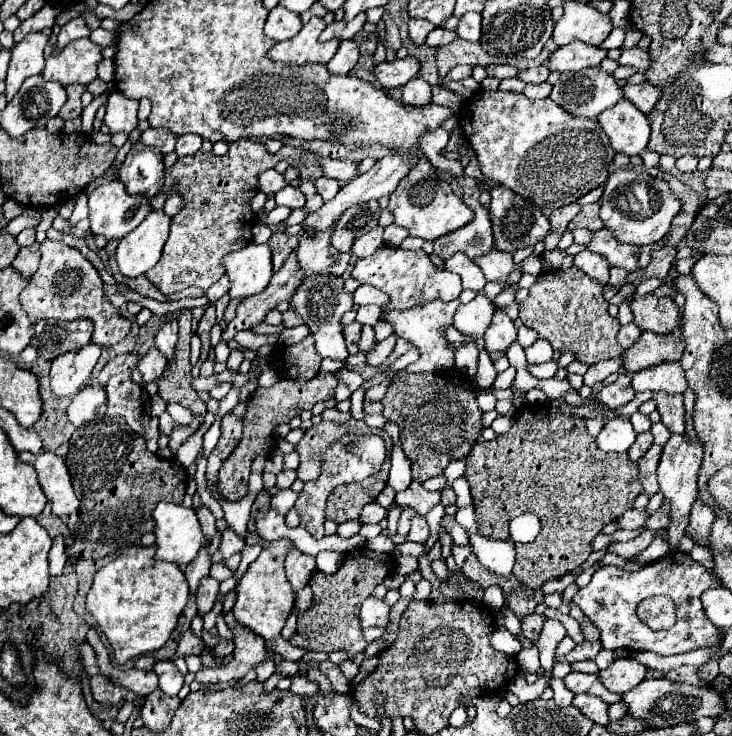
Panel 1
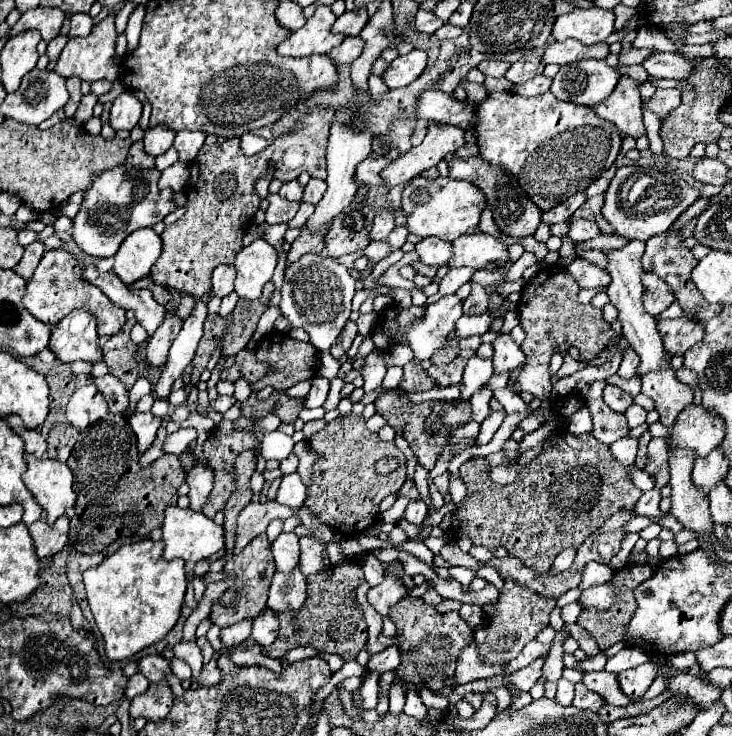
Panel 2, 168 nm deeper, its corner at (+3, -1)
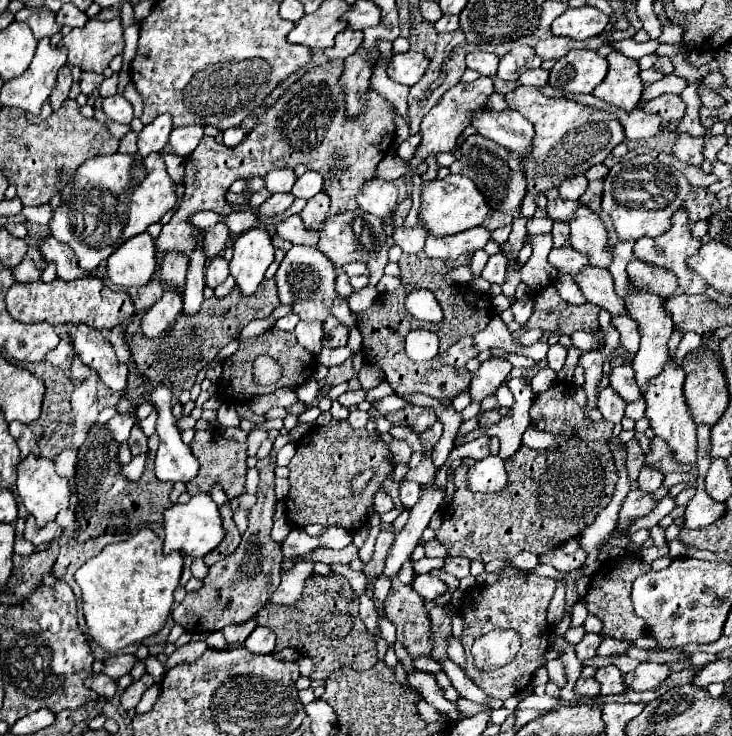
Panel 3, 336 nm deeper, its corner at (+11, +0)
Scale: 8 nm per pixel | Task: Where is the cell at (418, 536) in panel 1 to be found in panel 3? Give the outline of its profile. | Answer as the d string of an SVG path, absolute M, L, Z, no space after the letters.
M404 482L400 486L400 500L404 504L404 508L414 508L416 502L420 500L420 484L418 482Z

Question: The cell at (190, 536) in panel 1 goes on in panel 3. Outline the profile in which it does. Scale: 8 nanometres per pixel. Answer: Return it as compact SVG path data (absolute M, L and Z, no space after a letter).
M198 494L190 498L188 504L174 504L164 510L164 554L180 552L192 558L202 558L212 552L224 538L222 520L218 514L218 506L208 494Z

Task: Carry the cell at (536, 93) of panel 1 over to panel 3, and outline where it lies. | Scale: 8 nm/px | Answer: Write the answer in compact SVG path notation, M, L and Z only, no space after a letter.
M536 68L536 70L526 70L518 82L522 86L544 86L548 82L548 72L542 70L542 68Z

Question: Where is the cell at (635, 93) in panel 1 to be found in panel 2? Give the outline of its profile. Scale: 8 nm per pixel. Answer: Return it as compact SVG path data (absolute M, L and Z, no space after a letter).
M656 89L656 95L646 103L646 107L650 111L654 111L658 115L658 119L664 119L672 113L672 109L676 109L680 105L680 91L678 89Z

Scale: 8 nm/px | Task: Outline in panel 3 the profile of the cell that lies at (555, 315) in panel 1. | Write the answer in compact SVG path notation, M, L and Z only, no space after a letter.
M548 284L534 292L534 312L524 328L540 328L552 334L574 334L578 330L596 330L598 328L598 314L600 306L596 304L582 304L572 306L564 302L554 284Z

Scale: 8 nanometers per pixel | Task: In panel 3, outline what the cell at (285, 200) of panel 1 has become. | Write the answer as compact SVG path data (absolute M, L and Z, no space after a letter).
M286 168L272 170L266 176L266 188L272 194L276 194L276 192L290 192L294 182L296 182L296 176L294 176L294 170L290 170L290 168L288 170Z

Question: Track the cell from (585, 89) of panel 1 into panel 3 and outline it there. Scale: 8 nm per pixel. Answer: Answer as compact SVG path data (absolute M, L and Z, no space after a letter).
M576 50L556 60L550 70L548 86L558 88L564 94L590 94L606 78L606 72L606 58L592 50Z

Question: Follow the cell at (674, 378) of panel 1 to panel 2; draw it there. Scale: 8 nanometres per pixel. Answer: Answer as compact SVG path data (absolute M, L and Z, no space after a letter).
M630 241L626 247L622 249L610 249L606 251L606 257L608 257L608 265L606 265L606 271L610 273L612 277L612 283L608 287L608 297L610 297L610 303L618 309L620 313L620 323L622 323L622 333L628 337L632 349L640 355L642 363L638 367L638 375L644 375L648 371L656 371L662 363L662 357L666 355L664 351L664 345L660 341L660 333L656 329L656 319L652 315L648 315L642 307L642 265L640 265L640 259L642 259L642 253L644 253L644 243L642 241Z

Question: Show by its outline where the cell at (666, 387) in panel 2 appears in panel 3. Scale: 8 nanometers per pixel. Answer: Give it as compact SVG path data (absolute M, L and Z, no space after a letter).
M632 288L632 296L628 298L630 316L638 322L638 330L640 330L640 336L642 336L638 354L632 360L632 366L636 370L636 382L638 382L638 388L642 392L642 396L646 394L650 380L660 376L660 372L664 370L664 366L668 362L668 340L672 336L674 324L672 324L672 318L664 312L662 304L664 302L658 300L658 296L648 296L644 292L636 292L636 288Z

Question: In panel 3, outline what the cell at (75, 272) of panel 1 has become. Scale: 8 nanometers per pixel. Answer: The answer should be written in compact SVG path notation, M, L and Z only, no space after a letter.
M86 276L72 282L52 280L48 284L42 280L28 284L14 282L6 294L6 306L8 312L20 322L46 322L52 326L64 322L72 322L72 324L84 322L96 330L104 330L104 328L110 330L134 314L134 304L126 292L112 290L110 286L106 286L102 280L96 280L94 276Z

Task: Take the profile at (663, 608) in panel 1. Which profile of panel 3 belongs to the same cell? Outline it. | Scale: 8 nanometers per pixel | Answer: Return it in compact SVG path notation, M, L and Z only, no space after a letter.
M626 554L626 556L618 556L612 560L606 560L598 572L592 576L588 594L584 596L586 602L586 610L588 614L600 618L602 622L602 636L604 638L616 638L616 640L636 640L645 634L646 622L642 618L636 618L636 614L632 612L632 602L630 602L630 590L632 590L632 582L646 574L650 568L648 562L644 562L640 556L636 554Z

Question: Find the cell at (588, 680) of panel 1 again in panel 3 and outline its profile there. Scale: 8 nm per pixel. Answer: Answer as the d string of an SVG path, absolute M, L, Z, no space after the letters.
M616 666L598 668L596 674L594 674L594 680L600 682L600 686L602 686L600 694L604 694L604 696L606 694L622 694L626 688L624 688L620 676L622 676L622 672Z

